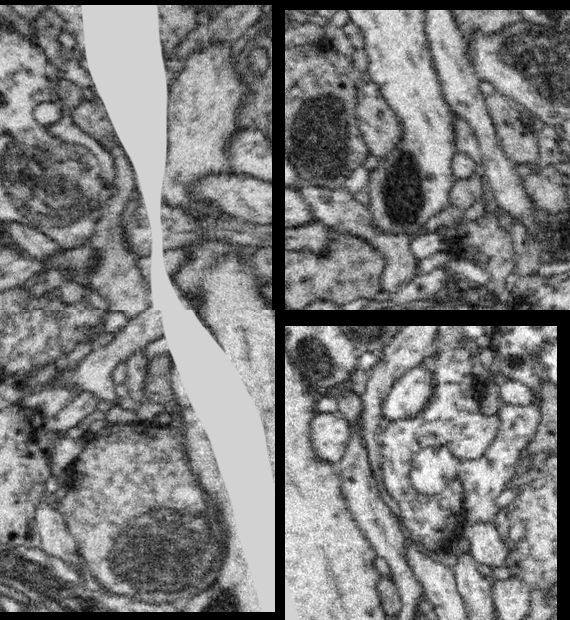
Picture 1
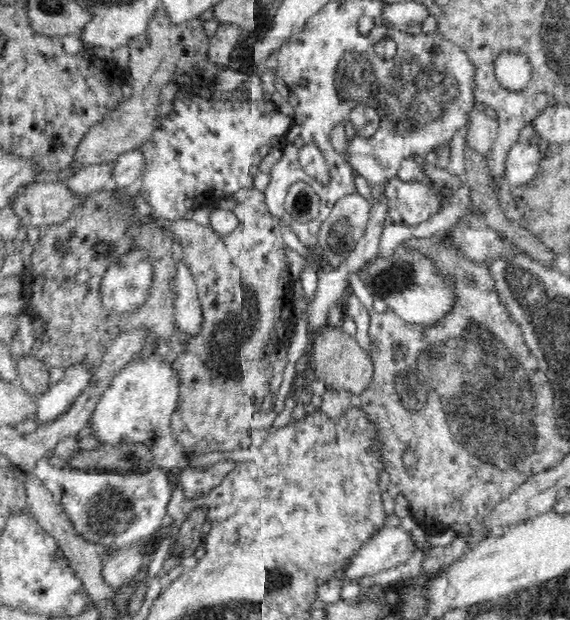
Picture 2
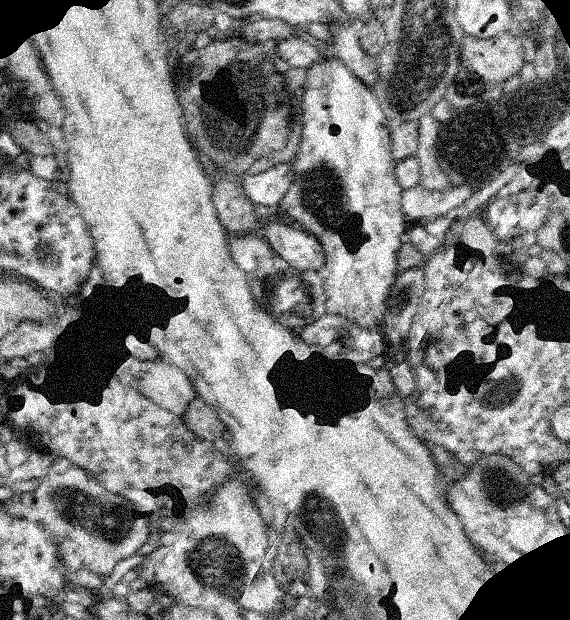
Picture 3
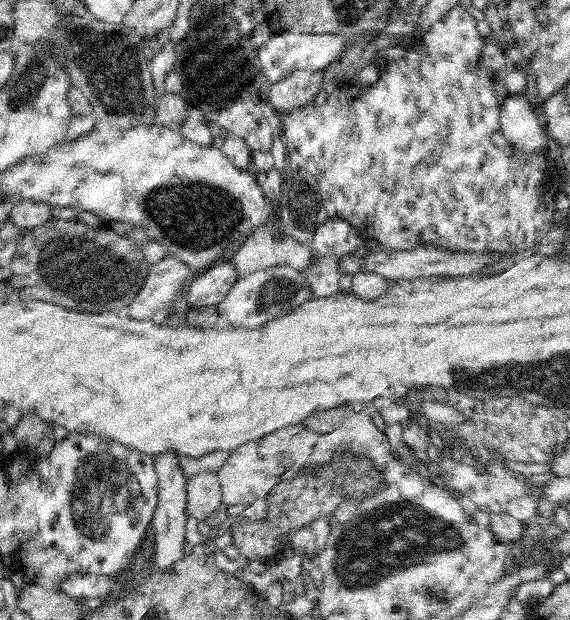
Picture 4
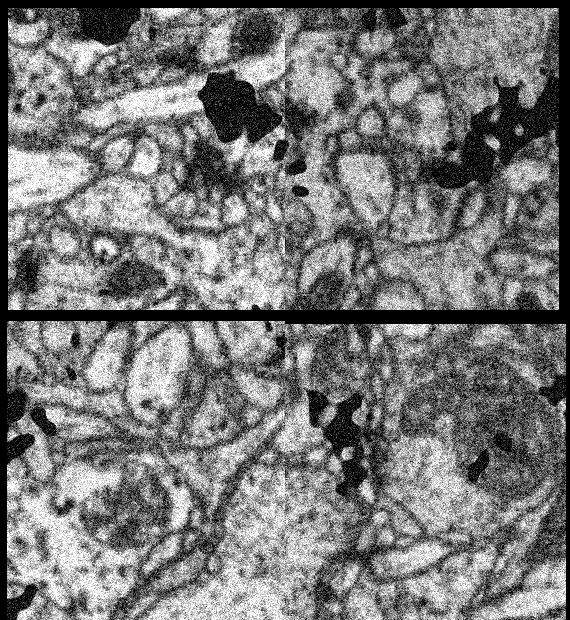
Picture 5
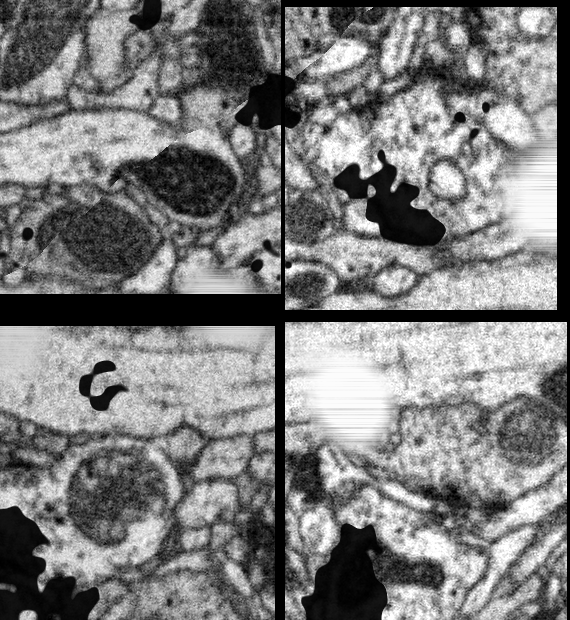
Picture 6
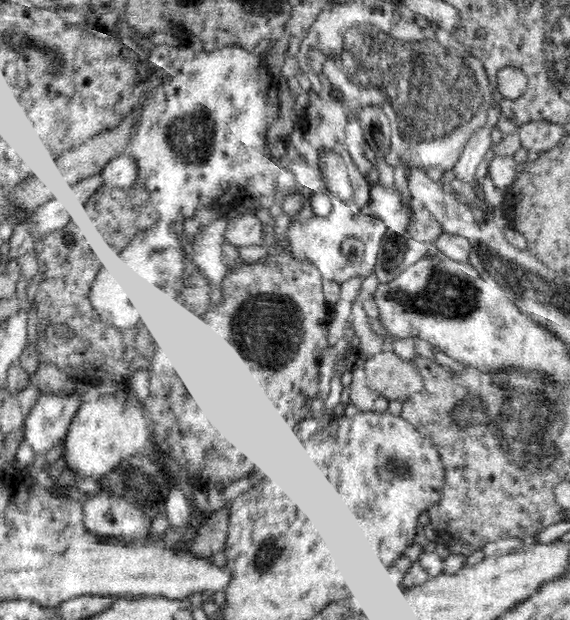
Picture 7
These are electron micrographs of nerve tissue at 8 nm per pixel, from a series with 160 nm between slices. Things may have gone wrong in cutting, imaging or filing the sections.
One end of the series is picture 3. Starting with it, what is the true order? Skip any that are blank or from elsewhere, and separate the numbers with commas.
3, 4, 6, 1, 5, 2, 7

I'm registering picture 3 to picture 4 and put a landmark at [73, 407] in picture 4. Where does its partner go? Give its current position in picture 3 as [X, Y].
[90, 187]

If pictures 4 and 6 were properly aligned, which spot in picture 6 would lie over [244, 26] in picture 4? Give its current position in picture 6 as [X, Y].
[251, 12]

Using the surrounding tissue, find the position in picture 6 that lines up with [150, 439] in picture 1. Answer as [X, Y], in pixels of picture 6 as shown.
[408, 424]

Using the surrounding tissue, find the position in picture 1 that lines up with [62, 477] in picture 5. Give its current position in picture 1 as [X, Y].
[57, 115]

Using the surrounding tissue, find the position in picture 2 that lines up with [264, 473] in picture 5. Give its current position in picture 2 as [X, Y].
[259, 438]

